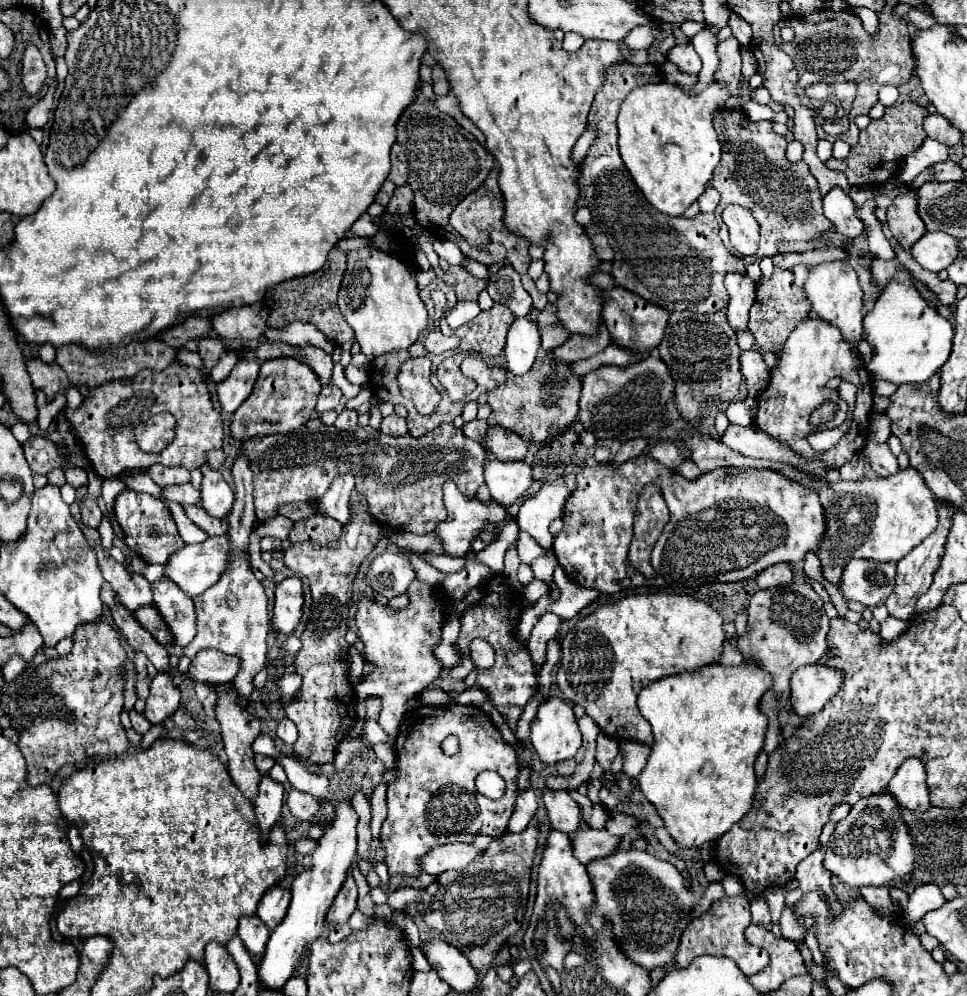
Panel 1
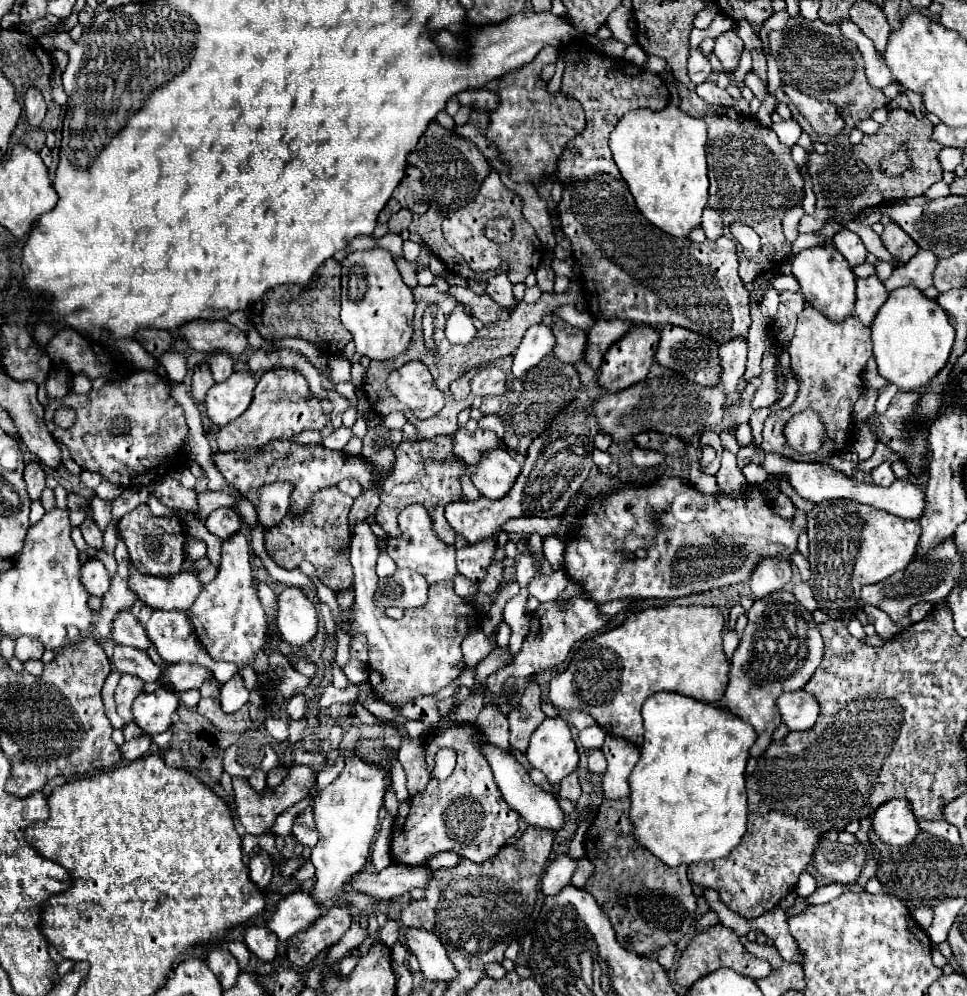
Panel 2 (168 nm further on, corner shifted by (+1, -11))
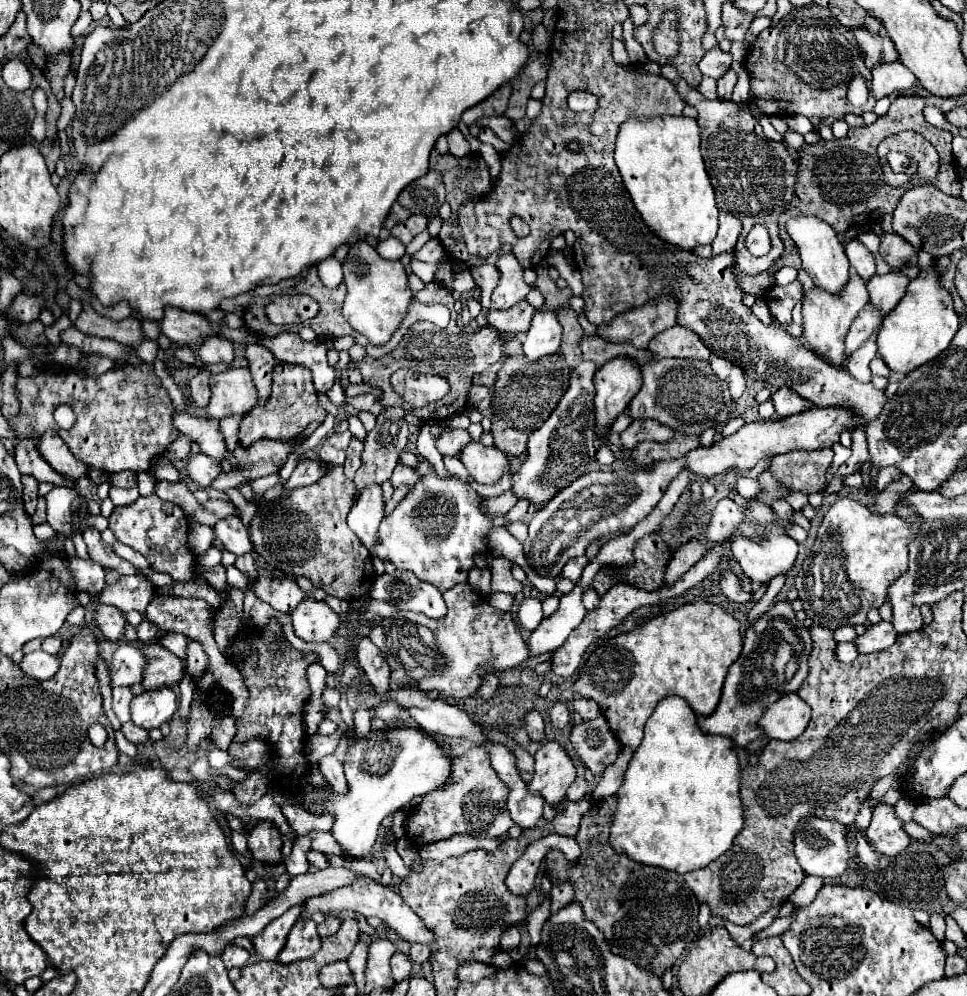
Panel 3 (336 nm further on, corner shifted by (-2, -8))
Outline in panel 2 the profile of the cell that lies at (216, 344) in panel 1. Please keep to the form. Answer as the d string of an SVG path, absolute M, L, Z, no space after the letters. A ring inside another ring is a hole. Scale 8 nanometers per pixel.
M200 363L194 369L194 375L192 375L192 397L194 397L194 401L202 403L204 397L206 397L206 391L212 385L214 385L214 379L212 379L212 373L210 373L208 363Z

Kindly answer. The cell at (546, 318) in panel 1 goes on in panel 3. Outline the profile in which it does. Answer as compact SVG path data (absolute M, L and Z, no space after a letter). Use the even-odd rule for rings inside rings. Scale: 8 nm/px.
M597 334L595 336L583 336L579 340L579 348L583 352L583 360L591 360L597 366L603 366L605 362L609 362L611 358L617 358L617 356L629 356L629 358L637 360L639 364L645 364L649 358L647 350L637 350L629 344L609 344Z

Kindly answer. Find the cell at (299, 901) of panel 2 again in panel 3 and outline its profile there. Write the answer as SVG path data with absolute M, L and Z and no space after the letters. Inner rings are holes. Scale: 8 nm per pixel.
M353 882L353 886L345 886L345 888L337 888L329 894L321 894L315 898L309 898L303 902L303 910L301 910L301 920L309 920L313 914L323 912L323 914L335 914L341 910L353 910L357 914L363 914L365 918L375 916L379 920L383 920L385 924L389 924L391 930L397 932L397 936L409 944L423 944L423 946L433 946L437 942L433 930L429 930L423 920L403 902L403 898L393 892L389 886L383 884L375 884L375 882Z

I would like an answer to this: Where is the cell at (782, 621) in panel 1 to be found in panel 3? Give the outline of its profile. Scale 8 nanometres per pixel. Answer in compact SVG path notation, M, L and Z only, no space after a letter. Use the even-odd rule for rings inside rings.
M777 600L771 610L767 610L759 620L751 624L743 638L741 656L729 668L719 706L713 714L701 716L699 726L707 734L721 734L735 740L737 748L745 748L753 740L763 736L759 720L767 706L777 702L789 692L797 692L805 678L809 676L809 654L811 654L811 634L801 620L797 620L795 610L789 600Z

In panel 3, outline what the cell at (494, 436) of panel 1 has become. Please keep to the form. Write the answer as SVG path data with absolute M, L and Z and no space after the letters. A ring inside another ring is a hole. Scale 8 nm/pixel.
M447 428L439 438L437 438L437 450L443 456L459 456L461 450L471 442L471 436L463 428Z

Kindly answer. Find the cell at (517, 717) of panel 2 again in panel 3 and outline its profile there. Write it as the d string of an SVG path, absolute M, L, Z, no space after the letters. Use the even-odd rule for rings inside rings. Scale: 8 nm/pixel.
M531 710L531 712L525 714L523 728L525 728L527 736L535 742L541 742L545 738L545 722L543 722L543 716L537 710Z

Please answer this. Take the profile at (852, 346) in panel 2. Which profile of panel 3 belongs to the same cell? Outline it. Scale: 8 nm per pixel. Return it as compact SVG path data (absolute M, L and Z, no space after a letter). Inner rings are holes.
M855 272L849 278L849 286L845 294L825 294L825 290L809 290L803 298L803 340L805 344L815 350L821 358L837 368L845 368L849 356L845 354L845 336L849 332L851 322L857 318L861 308L869 302L869 292L865 280L859 278Z

